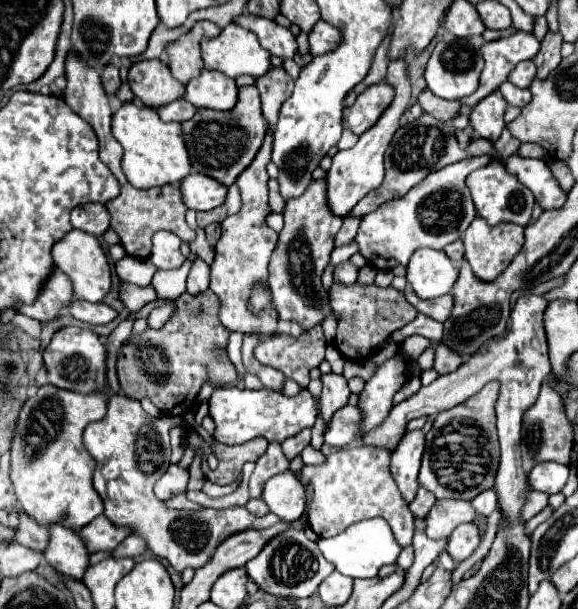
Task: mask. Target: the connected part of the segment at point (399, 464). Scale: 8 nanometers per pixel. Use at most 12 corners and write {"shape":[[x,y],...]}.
{"shape":[[423,431],[405,433],[389,471],[405,503],[419,489]]}

